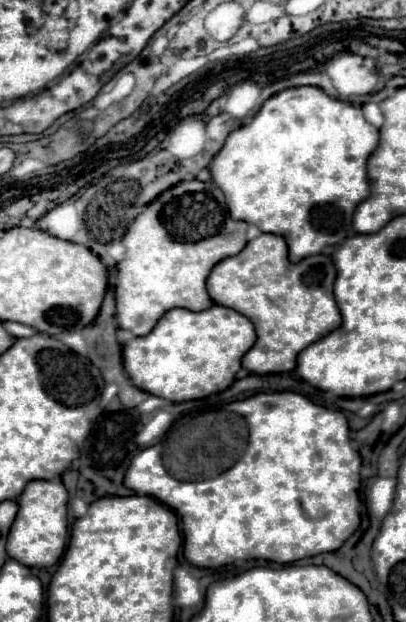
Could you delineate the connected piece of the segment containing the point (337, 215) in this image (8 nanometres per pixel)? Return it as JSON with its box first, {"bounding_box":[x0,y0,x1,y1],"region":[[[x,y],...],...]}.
{"bounding_box":[210,86,378,262],"region":[[[316,86],[286,88],[286,90],[278,92],[278,94],[274,94],[272,98],[268,98],[268,100],[262,104],[260,112],[254,116],[252,122],[242,124],[240,128],[236,128],[236,130],[226,138],[226,144],[222,146],[222,150],[220,150],[220,152],[214,156],[214,160],[212,160],[210,174],[212,174],[214,184],[224,192],[230,218],[234,218],[234,220],[244,220],[244,222],[248,222],[248,224],[254,224],[254,226],[260,228],[260,232],[270,232],[270,234],[282,236],[282,238],[286,240],[286,244],[288,244],[290,262],[300,262],[302,258],[320,254],[326,246],[340,244],[340,242],[344,242],[344,238],[350,236],[350,232],[352,232],[352,214],[354,214],[356,206],[358,206],[360,202],[364,202],[364,198],[368,198],[368,194],[370,194],[368,178],[366,178],[366,162],[368,162],[368,158],[374,154],[376,146],[378,146],[378,128],[374,128],[372,124],[364,122],[362,110],[360,110],[358,106],[352,106],[352,104],[346,104],[344,100],[332,98],[332,96],[328,96],[324,90],[320,90],[320,88],[316,88]]]}

